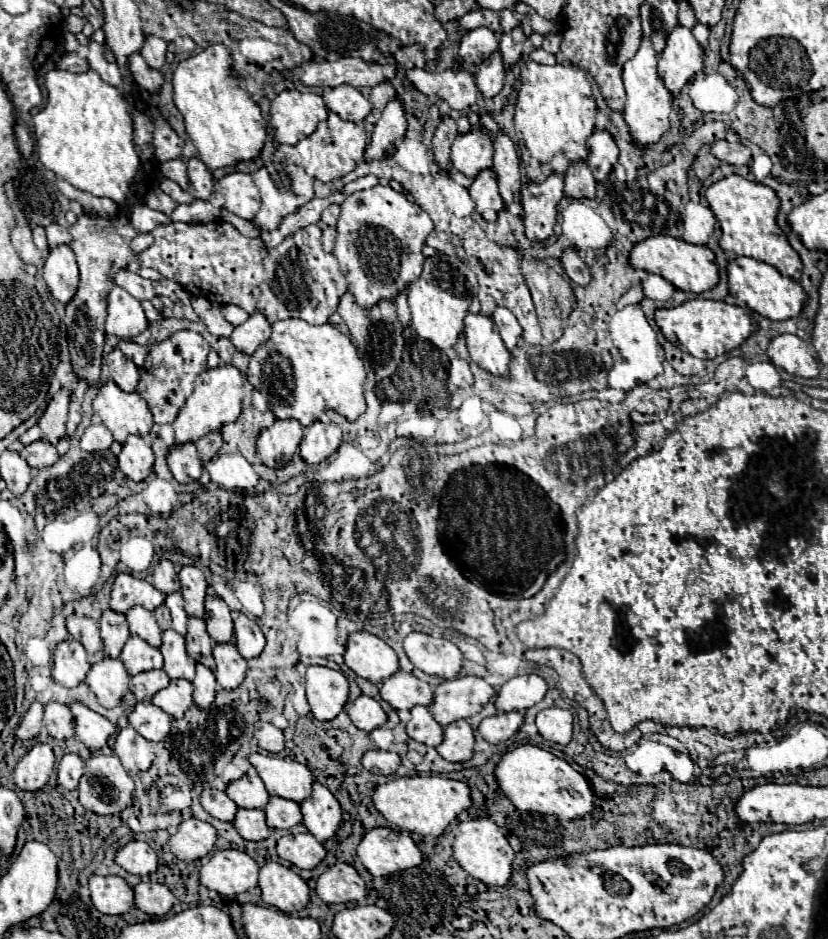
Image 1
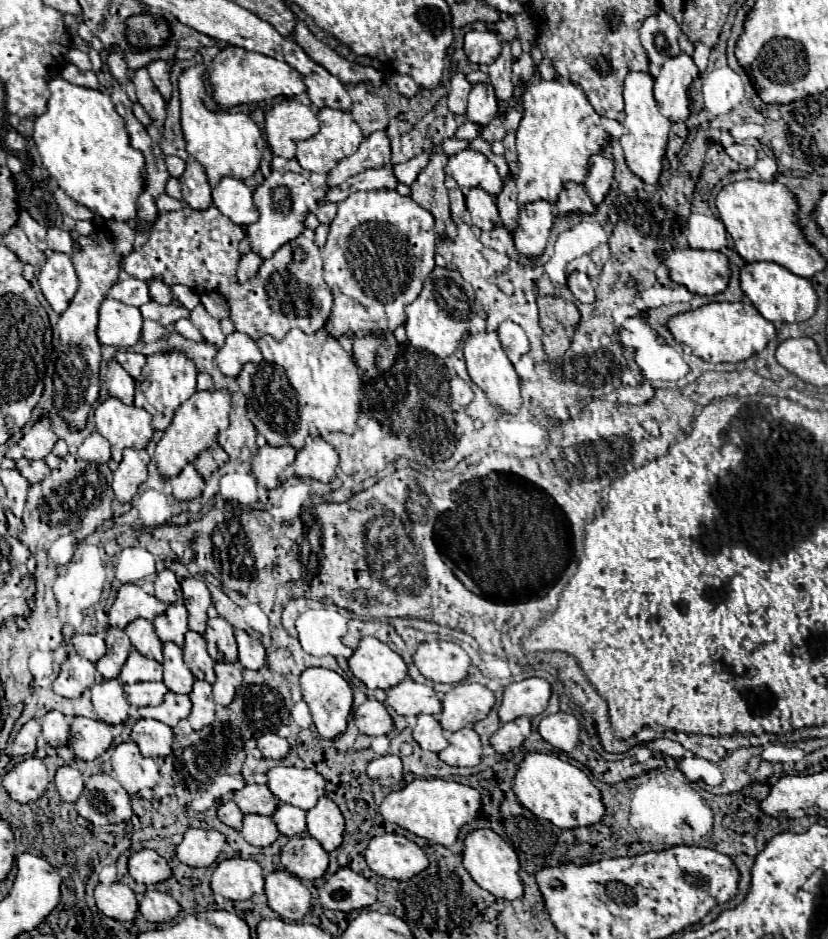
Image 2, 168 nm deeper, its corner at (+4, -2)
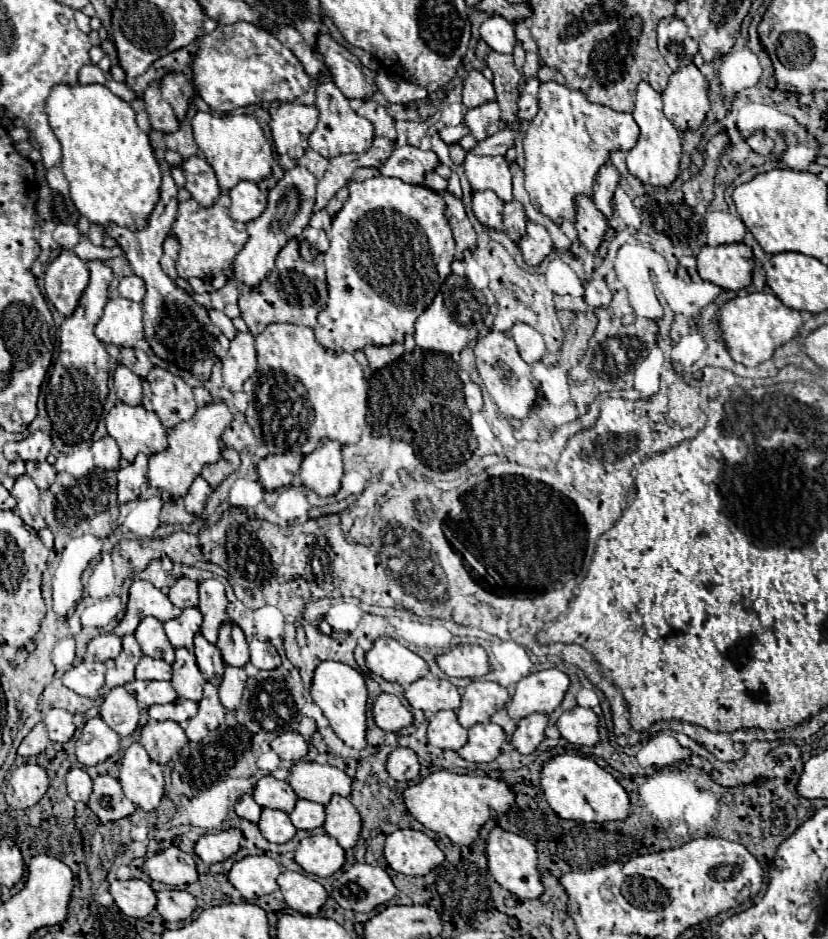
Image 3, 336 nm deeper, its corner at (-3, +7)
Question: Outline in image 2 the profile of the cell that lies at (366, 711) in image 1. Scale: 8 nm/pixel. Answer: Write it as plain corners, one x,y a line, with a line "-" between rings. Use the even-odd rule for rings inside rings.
366,699
354,713
356,727
364,735
388,735
394,729
394,721
386,707
376,699

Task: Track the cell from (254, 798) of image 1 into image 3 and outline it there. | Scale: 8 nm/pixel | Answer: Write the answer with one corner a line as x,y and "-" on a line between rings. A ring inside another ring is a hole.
263,776
261,780
257,780
253,788
253,800
261,808
275,808
275,810
291,812
295,806
297,794
293,792
293,788
289,788
289,782

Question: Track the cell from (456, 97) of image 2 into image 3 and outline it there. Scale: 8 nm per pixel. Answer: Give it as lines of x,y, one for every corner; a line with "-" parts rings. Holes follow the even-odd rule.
469,70
463,86
463,104
467,108
475,108
491,100
495,100
493,84
479,70

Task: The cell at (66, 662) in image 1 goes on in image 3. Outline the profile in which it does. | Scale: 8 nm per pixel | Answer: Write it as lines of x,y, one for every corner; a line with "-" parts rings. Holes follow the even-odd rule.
81,662
75,668
67,670
63,674
63,684
77,692
79,696
87,698
97,698
99,690
103,688
103,678
105,678
105,664
103,662

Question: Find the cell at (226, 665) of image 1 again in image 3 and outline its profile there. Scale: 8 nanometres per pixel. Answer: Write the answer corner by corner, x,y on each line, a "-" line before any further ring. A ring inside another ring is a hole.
237,666
225,668
223,680
219,684
219,698
227,710
237,708
241,694
243,694
243,688
245,688
245,682
247,682
247,674
243,668
237,668

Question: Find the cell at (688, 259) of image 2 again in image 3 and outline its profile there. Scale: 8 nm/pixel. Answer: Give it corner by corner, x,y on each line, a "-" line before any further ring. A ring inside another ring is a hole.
743,242
703,246
697,254
697,272
703,280
725,288
741,290
751,284
753,252

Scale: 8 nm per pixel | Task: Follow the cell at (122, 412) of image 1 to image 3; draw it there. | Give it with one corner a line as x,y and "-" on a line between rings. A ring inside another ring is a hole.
117,402
105,416
107,432
121,448
121,456
129,462
137,452
153,454
167,448
165,428
155,412
147,412
143,406
129,406

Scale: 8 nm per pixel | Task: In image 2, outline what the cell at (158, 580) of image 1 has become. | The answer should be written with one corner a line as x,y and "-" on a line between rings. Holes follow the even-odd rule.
162,569
158,575
156,575
156,581
154,581
154,587
156,587
156,597
160,601
164,601
166,605
172,605
172,603
184,603
184,595
182,595
182,587
176,579
176,575
168,569

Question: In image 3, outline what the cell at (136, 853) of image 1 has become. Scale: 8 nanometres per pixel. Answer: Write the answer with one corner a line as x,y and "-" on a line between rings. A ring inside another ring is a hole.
175,846
147,858
143,872
151,880
157,880
163,884
173,884
173,886
191,884
197,880
197,870
195,870
195,862
193,862
191,854
185,854

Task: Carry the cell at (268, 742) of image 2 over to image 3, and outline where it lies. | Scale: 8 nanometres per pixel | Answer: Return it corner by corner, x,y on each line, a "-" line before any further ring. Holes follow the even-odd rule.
283,732
271,740
271,748
283,760
301,760
307,754
307,742
297,732

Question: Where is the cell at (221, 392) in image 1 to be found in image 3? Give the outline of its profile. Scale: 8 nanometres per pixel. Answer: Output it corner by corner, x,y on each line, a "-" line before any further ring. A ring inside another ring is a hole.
213,400
199,406
191,420
179,422
167,432
169,446
157,454
149,456
149,486
167,492
171,498
181,498
187,494
191,482
201,472
205,464
213,464
221,458
221,434
233,420
225,402

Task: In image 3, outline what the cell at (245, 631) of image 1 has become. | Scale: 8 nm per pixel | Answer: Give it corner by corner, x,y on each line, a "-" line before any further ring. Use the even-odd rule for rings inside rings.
253,638
249,642
251,646
251,664
259,670
273,670
281,664
281,658
277,654
277,650
271,646
271,642
261,642
257,638

